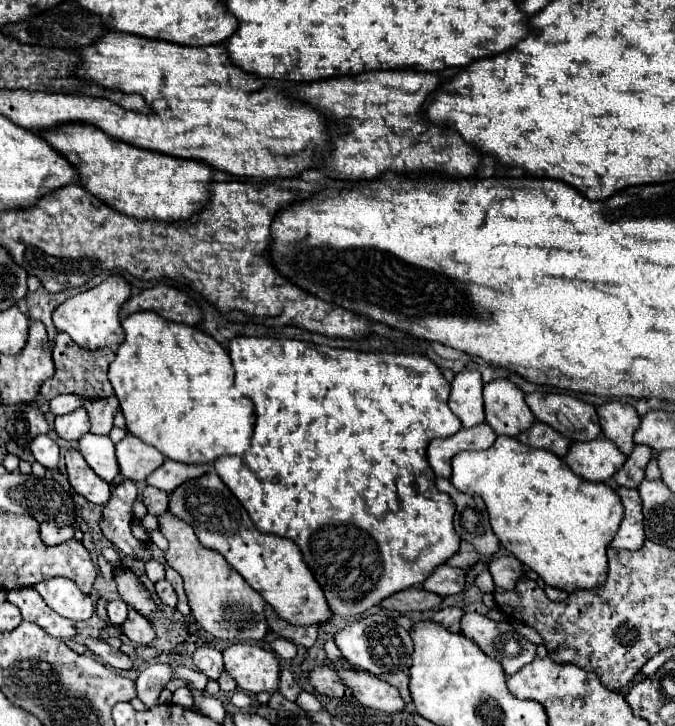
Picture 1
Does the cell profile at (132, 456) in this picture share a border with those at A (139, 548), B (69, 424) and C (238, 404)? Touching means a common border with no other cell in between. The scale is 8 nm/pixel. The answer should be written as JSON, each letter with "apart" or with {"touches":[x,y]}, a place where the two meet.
{"A":{"touches":[131,480]},"B":"apart","C":{"touches":[147,444]}}

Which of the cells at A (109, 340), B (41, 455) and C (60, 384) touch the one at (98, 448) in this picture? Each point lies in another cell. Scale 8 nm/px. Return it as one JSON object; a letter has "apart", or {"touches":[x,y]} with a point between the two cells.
{"A":"apart","B":"apart","C":"apart"}

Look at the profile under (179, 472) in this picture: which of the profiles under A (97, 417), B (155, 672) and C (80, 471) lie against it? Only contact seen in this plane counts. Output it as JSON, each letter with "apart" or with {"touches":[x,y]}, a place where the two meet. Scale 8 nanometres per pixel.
{"A":"apart","B":"apart","C":"apart"}

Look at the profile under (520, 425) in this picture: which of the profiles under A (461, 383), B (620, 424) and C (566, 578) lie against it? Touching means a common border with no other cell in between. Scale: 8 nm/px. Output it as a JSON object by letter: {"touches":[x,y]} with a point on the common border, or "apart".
{"A":{"touches":[482,403]},"B":"apart","C":{"touches":[507,435]}}

